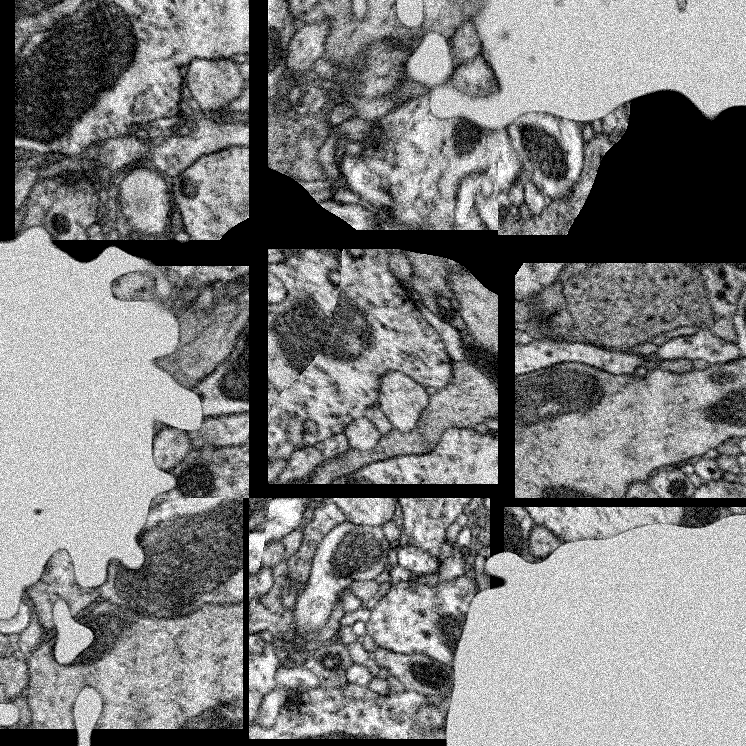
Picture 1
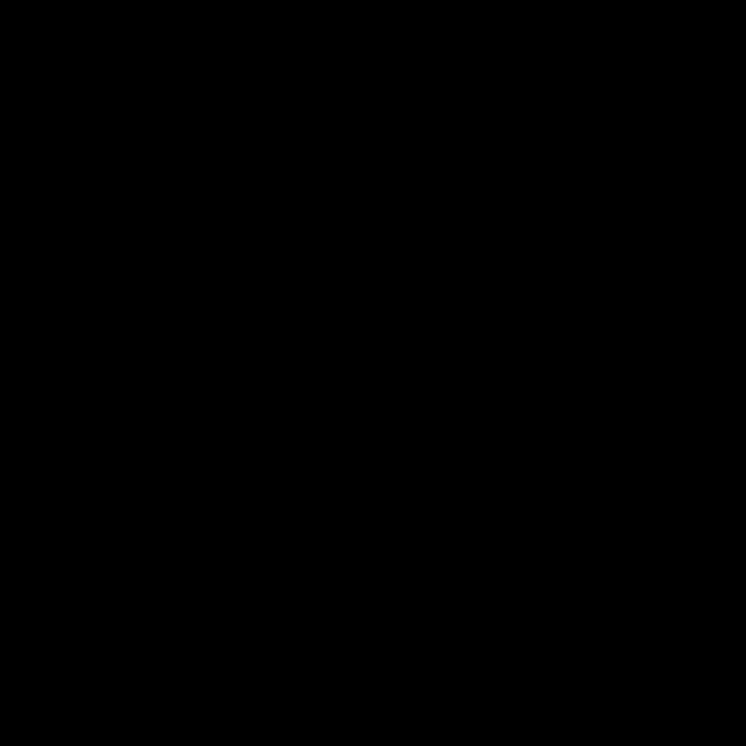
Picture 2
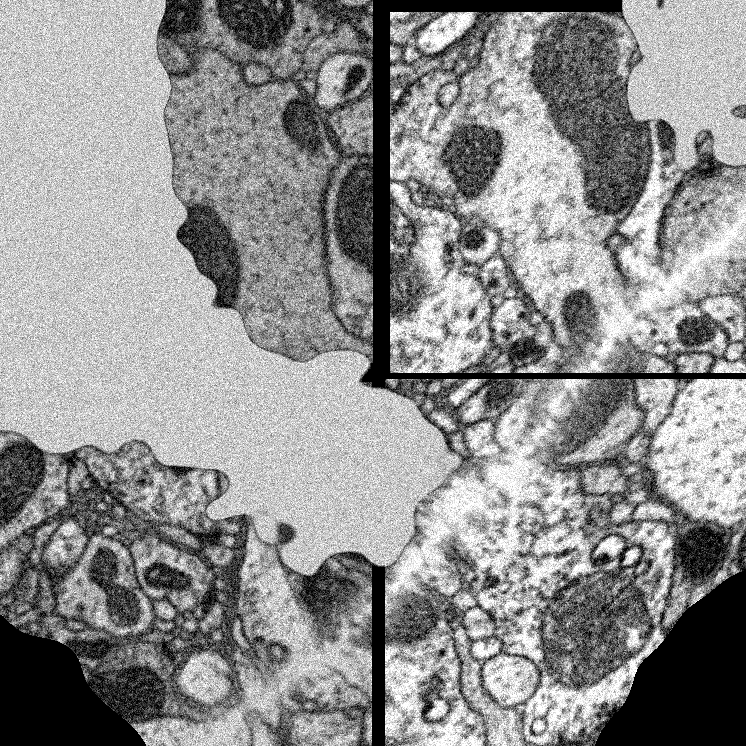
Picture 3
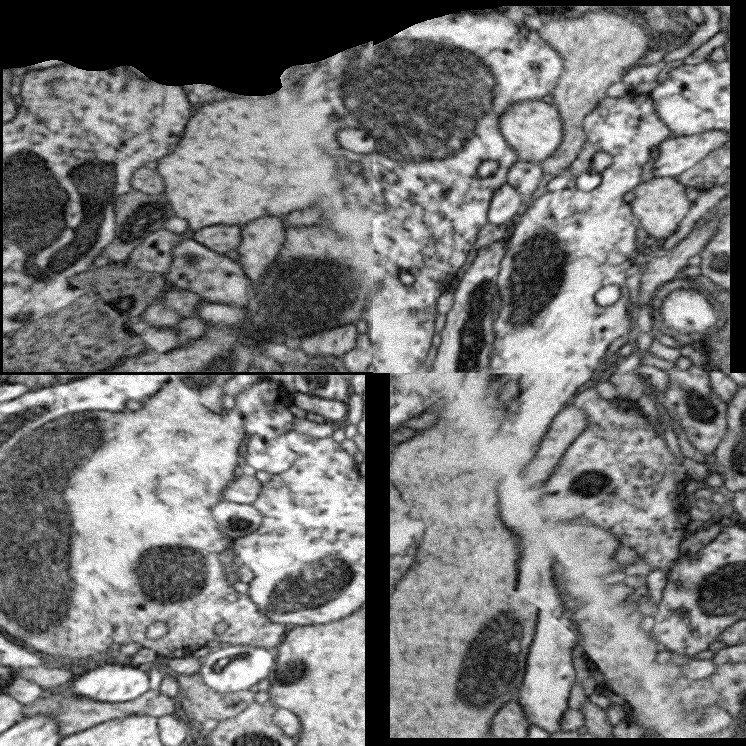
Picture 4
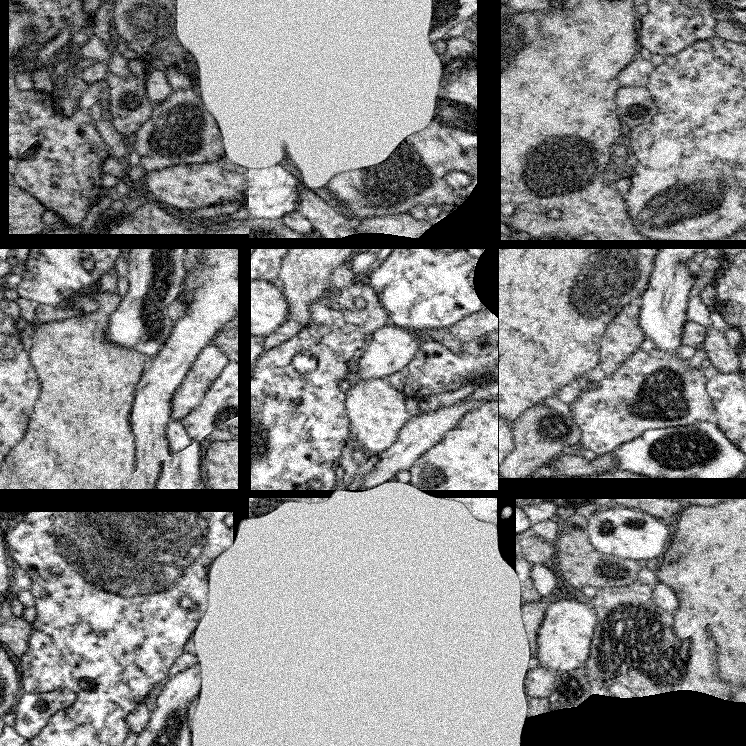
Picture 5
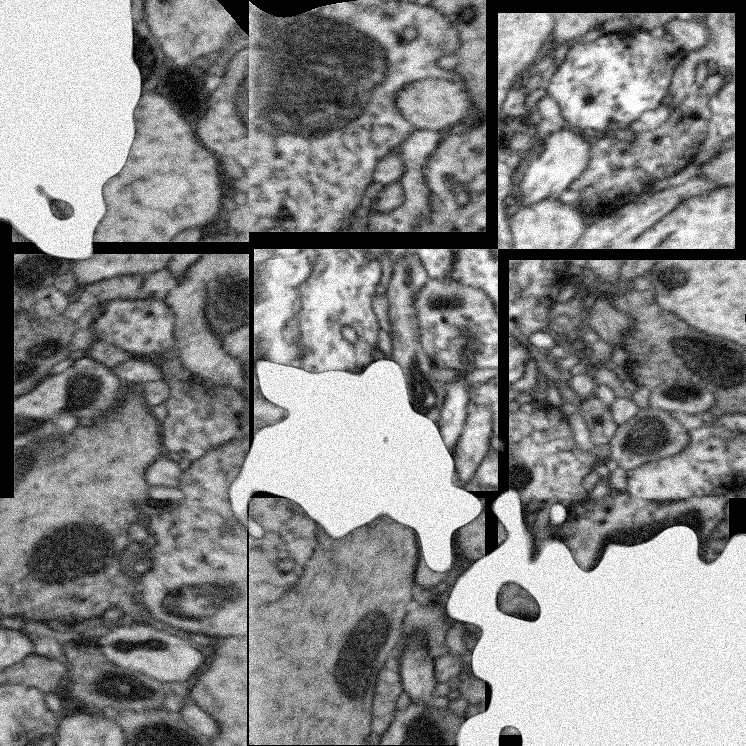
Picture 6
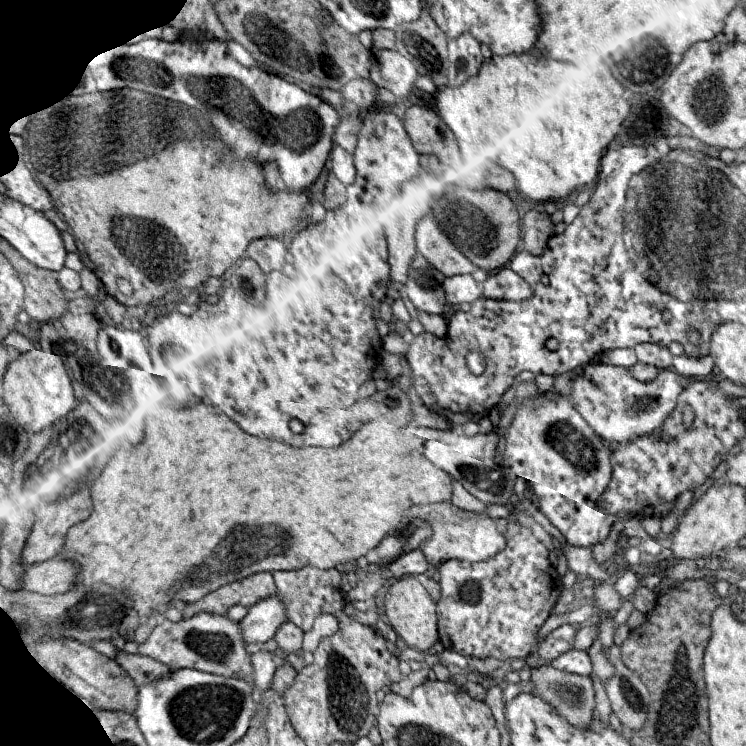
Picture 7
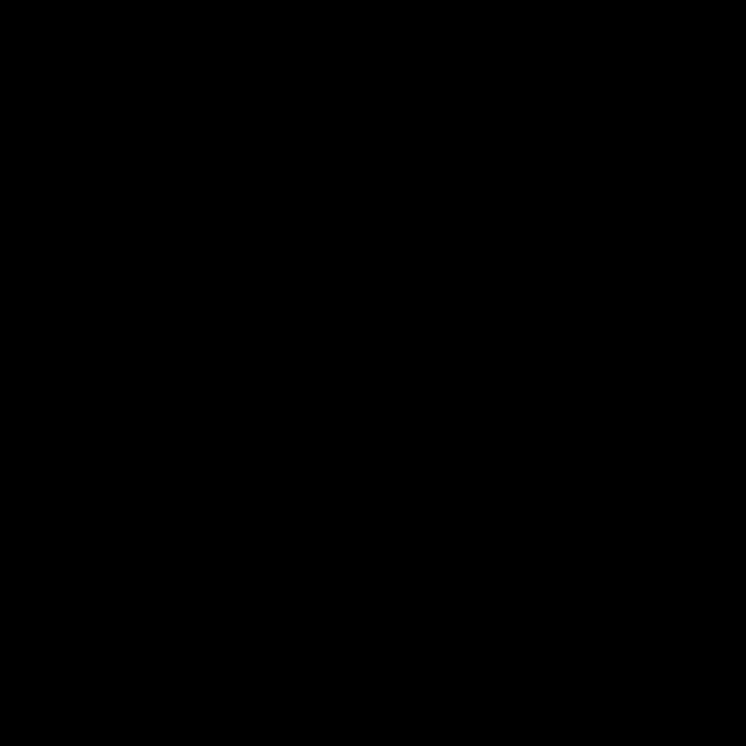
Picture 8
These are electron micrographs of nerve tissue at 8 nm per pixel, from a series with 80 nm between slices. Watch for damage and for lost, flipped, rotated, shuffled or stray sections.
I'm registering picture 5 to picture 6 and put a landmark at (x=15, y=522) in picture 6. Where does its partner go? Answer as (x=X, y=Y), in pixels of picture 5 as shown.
(x=505, y=127)

